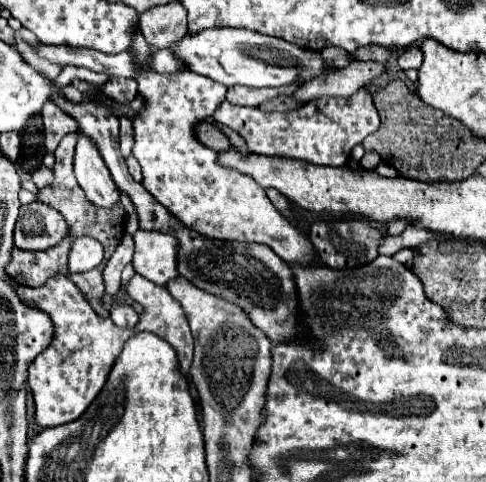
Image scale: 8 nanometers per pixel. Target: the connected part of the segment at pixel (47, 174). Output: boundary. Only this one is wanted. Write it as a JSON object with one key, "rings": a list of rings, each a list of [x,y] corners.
{"rings":[[[40,167],[40,169],[36,169],[36,171],[32,173],[32,181],[34,181],[40,189],[44,189],[44,187],[52,185],[54,173],[52,173],[52,169],[48,169],[48,167]]]}

